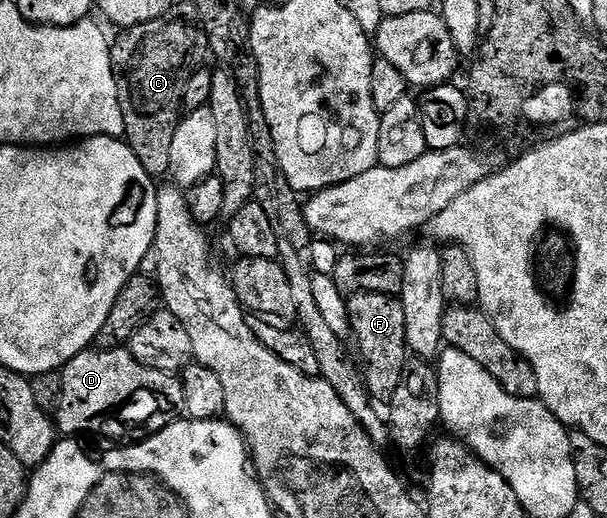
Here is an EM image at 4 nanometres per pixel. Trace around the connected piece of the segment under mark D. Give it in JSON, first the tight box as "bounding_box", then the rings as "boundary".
{"bounding_box":[53,347,185,435],"boundary":[[[92,347],[78,353],[61,370],[61,399],[53,420],[63,435],[91,433],[107,424],[115,425],[122,417],[135,417],[142,409],[155,408],[164,422],[178,421],[184,416],[185,391],[176,374],[153,371],[133,359],[130,348],[100,349]]]}

